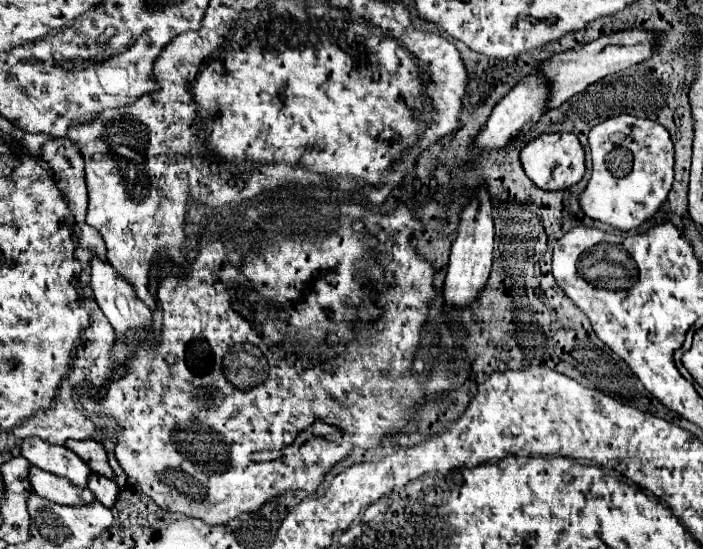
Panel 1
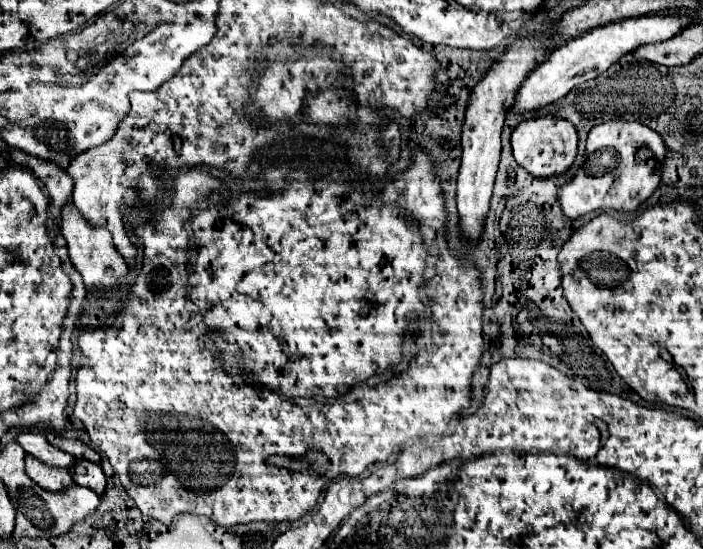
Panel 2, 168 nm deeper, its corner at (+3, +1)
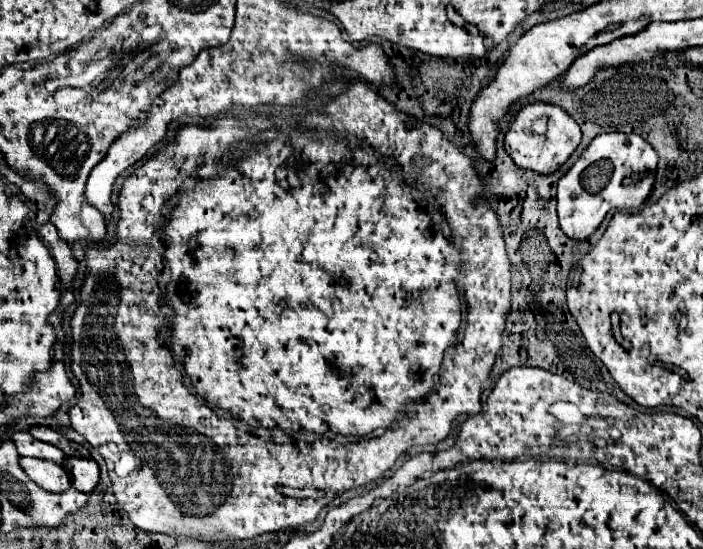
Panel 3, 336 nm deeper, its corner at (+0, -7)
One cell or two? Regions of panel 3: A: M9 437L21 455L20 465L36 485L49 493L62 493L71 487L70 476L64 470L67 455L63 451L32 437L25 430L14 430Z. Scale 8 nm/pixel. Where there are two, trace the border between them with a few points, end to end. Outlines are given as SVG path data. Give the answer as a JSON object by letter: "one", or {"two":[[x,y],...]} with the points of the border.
{"A":{"two":[[21,456],[43,458],[62,466]]}}

